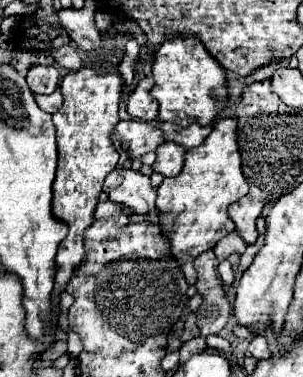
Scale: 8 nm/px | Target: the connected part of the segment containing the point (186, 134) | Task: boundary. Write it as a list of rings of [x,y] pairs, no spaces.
[[[191,124],[191,126],[175,126],[175,134],[167,136],[167,140],[175,140],[177,144],[181,144],[183,148],[195,148],[199,144],[203,144],[203,140],[207,138],[207,134],[211,134],[211,126],[203,128],[199,124]]]

